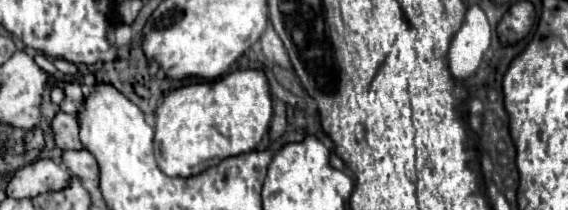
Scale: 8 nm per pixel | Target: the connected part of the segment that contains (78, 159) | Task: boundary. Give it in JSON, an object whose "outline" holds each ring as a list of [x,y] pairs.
{"outline":[[[70,150],[62,154],[66,168],[80,180],[98,180],[100,168],[88,150]]]}

